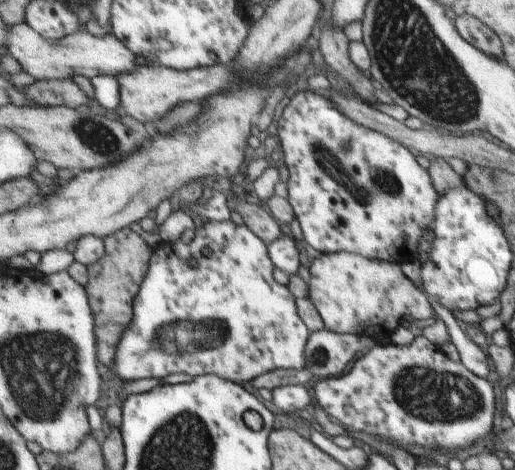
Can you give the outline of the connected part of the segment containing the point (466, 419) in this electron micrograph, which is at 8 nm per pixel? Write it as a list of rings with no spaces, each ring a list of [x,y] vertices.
[[[419,335],[407,345],[390,342],[375,345],[355,360],[351,370],[343,376],[320,379],[312,383],[313,392],[324,410],[337,418],[351,432],[378,434],[400,448],[419,445],[428,449],[456,451],[483,440],[491,434],[495,420],[495,394],[487,380],[481,380],[463,364],[449,360],[435,344]]]

